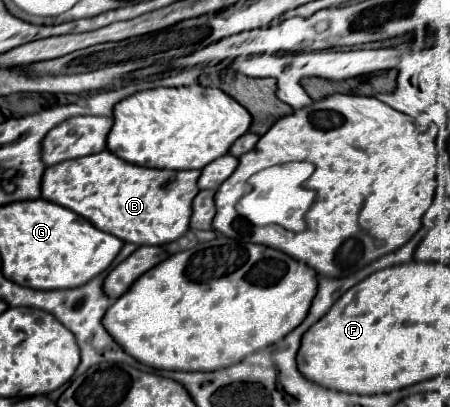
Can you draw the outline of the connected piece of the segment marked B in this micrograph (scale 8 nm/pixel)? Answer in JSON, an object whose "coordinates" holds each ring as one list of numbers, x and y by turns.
{"coordinates":[[100,151,52,165,42,175,42,199,88,219,100,231,134,245,166,245,188,231,200,171,160,171,136,167,114,153]]}

